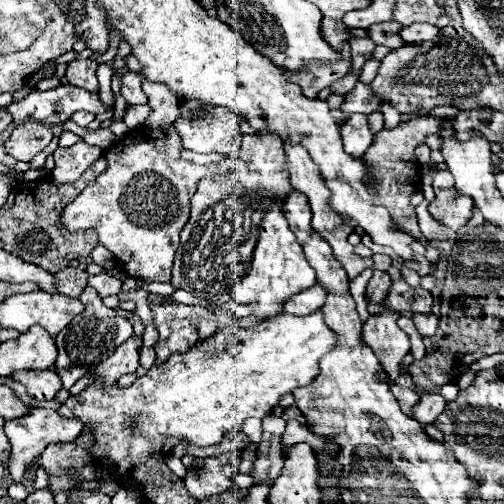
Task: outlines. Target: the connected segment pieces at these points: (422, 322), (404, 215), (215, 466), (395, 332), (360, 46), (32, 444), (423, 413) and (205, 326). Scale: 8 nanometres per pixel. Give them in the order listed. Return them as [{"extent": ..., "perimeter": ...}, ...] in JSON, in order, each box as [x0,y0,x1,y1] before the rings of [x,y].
[{"extent":[412,313,438,337],"perimeter":[[[414,313],[414,319],[412,321],[414,321],[414,325],[416,325],[416,329],[418,329],[418,333],[422,337],[432,337],[438,328],[438,317],[432,315],[432,313],[430,315]]]},{"extent":[364,115,446,243],"perimeter":[[[420,115],[420,117],[414,117],[410,121],[402,121],[394,129],[378,131],[374,135],[374,143],[364,153],[366,163],[374,165],[374,173],[380,179],[378,181],[378,203],[386,205],[396,227],[414,235],[420,243],[422,243],[424,237],[422,237],[422,231],[418,229],[418,215],[416,215],[414,207],[410,205],[410,197],[416,191],[416,183],[406,183],[406,179],[400,183],[400,173],[404,173],[404,177],[406,177],[406,173],[420,173],[420,165],[416,161],[414,149],[420,143],[424,143],[424,139],[428,135],[438,135],[440,129],[444,129],[444,123],[446,123],[446,119],[440,119],[440,117],[434,117],[434,115]]]},{"extent":[184,453,236,501],"perimeter":[[[226,453],[208,459],[194,459],[196,465],[188,467],[184,485],[196,501],[204,501],[212,495],[220,495],[234,487],[234,467],[230,459],[236,453]]]},{"extent":[362,305,410,383],"perimeter":[[[384,305],[380,313],[368,317],[362,329],[362,337],[366,345],[370,345],[372,351],[380,357],[380,363],[384,365],[384,371],[388,373],[392,383],[400,375],[398,369],[400,359],[410,349],[410,341],[406,333],[396,325],[400,315],[402,313],[392,313],[392,309],[386,309]]]},{"extent":[348,37,376,71],"perimeter":[[[352,37],[348,43],[350,43],[350,49],[352,49],[352,69],[360,71],[364,67],[364,63],[372,57],[376,43],[370,37],[364,37],[364,39]]]},{"extent":[4,407,82,483],"perimeter":[[[32,407],[28,411],[28,415],[24,417],[16,417],[16,419],[10,419],[4,423],[4,431],[8,435],[8,441],[12,445],[12,459],[8,463],[8,469],[10,469],[10,475],[16,483],[20,483],[22,475],[24,475],[24,469],[36,459],[42,455],[42,451],[50,445],[50,443],[68,443],[68,441],[74,441],[80,431],[82,431],[82,421],[76,421],[76,419],[64,419],[58,415],[58,411],[54,409],[46,409],[46,407]]]},{"extent":[412,393,446,425],"perimeter":[[[422,393],[420,401],[412,409],[412,417],[422,425],[428,425],[436,421],[436,417],[444,411],[444,407],[446,399],[440,393]]]},{"extent":[150,303,234,365],"perimeter":[[[172,303],[172,305],[150,305],[150,309],[154,313],[154,325],[158,329],[158,341],[154,345],[154,351],[156,351],[154,365],[162,365],[170,355],[186,353],[190,347],[196,347],[196,343],[212,337],[212,333],[216,333],[218,329],[234,325],[234,311],[230,307],[208,309],[202,305]]]}]

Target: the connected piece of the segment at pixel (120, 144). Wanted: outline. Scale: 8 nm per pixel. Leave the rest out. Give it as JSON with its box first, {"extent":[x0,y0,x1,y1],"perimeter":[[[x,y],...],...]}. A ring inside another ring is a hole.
{"extent":[61,125,212,281],"perimeter":[[[174,125],[160,129],[138,127],[118,139],[108,151],[108,169],[64,207],[61,223],[68,231],[96,229],[100,245],[114,253],[116,265],[134,279],[170,281],[180,231],[190,217],[190,199],[202,177],[212,175],[208,165],[194,165],[180,157],[182,141]]]}

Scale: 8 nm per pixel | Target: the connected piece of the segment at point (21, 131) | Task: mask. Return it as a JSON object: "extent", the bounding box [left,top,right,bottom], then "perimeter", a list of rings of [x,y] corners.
{"extent":[6,121,52,163],"perimeter":[[[26,121],[12,131],[10,139],[6,141],[6,152],[28,163],[50,141],[52,141],[52,125],[48,125],[46,121]]]}

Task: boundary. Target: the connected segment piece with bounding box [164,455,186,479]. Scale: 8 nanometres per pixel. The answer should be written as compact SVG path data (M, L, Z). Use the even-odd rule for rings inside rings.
M166 455L166 457L164 457L164 463L168 465L168 469L170 469L174 475L178 475L180 479L184 477L184 473L186 473L186 467L182 465L182 461L180 461L178 457L174 457L174 455Z

